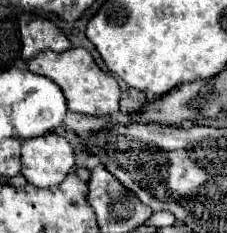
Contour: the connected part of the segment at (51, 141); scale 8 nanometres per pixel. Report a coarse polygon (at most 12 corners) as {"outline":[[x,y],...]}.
{"outline":[[52,132],[22,142],[22,176],[62,182],[74,150]]}

